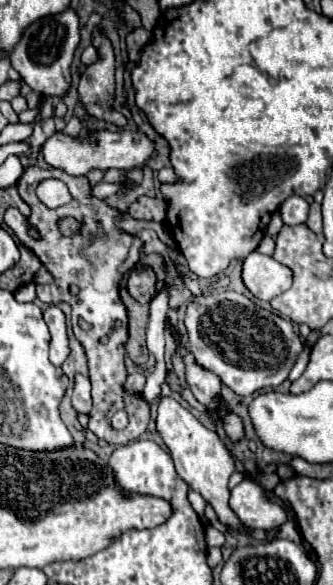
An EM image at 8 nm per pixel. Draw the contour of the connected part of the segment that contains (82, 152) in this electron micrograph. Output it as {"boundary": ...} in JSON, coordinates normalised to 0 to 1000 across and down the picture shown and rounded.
{"boundary":[[[285,222],[285,229],[243,229],[237,236],[207,236],[201,229],[165,226],[123,246],[123,263],[153,287],[177,287],[213,301],[249,301],[273,287],[375,291],[399,284],[429,284],[459,263],[459,246],[435,229],[417,229],[417,226],[327,226],[327,222],[291,226]]]}

